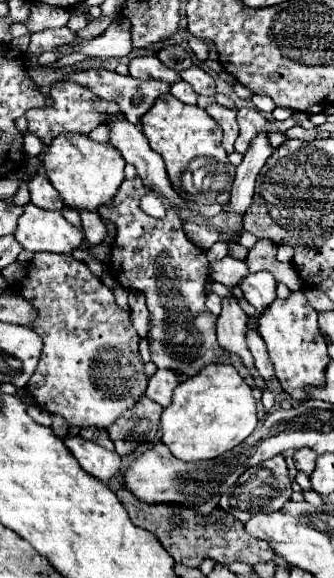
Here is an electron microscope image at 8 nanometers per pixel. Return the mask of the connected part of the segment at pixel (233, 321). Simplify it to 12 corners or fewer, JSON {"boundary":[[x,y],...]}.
{"boundary":[[223,301],[217,317],[219,345],[239,355],[259,389],[265,381],[253,367],[245,343],[247,315],[239,303]]}

